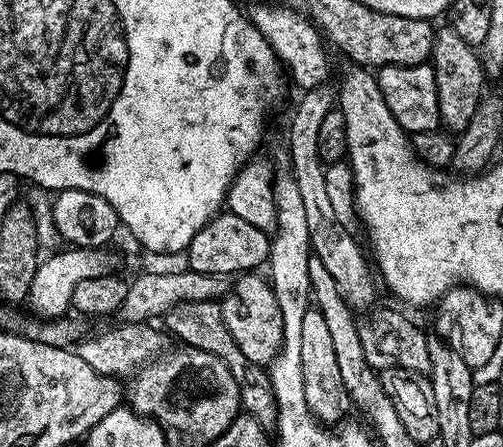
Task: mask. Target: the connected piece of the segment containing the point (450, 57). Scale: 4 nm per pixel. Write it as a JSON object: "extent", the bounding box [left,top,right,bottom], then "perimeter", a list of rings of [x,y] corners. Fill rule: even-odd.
{"extent":[430,27,487,133],"perimeter":[[[450,27],[440,28],[431,46],[430,62],[434,69],[434,81],[437,82],[438,111],[440,124],[451,133],[463,132],[482,99],[487,76],[482,65],[482,58],[467,42],[462,41]]]}

